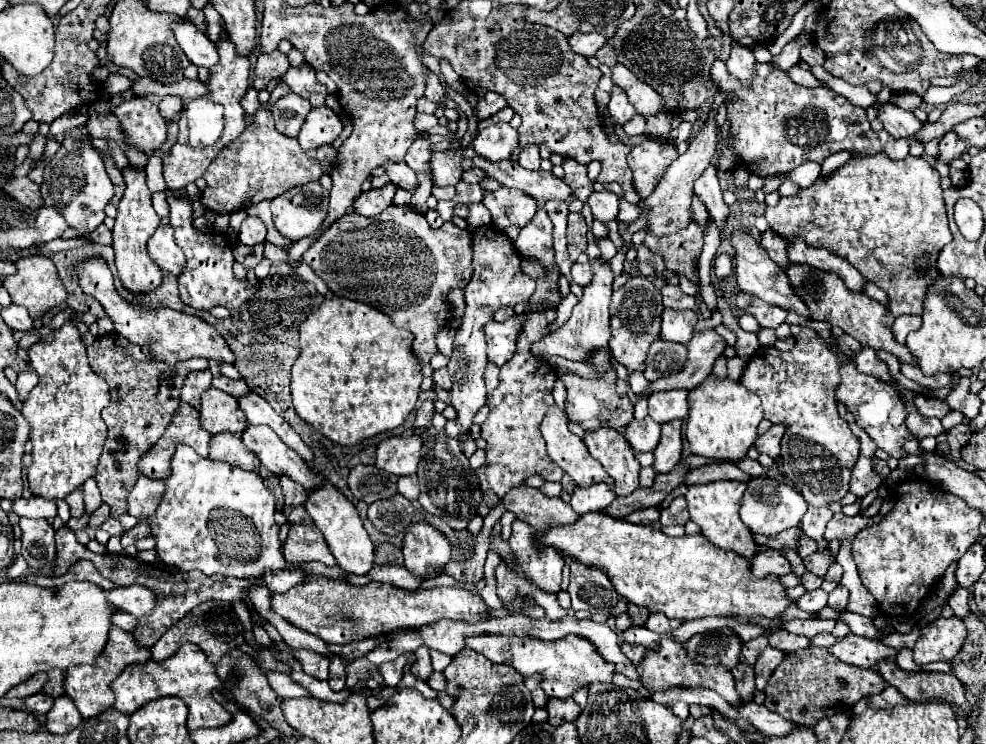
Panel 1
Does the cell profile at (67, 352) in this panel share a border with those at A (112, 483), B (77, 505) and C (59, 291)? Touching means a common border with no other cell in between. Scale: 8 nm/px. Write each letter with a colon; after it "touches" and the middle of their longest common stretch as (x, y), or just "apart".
A: touches (102, 409)
B: touches (72, 491)
C: apart

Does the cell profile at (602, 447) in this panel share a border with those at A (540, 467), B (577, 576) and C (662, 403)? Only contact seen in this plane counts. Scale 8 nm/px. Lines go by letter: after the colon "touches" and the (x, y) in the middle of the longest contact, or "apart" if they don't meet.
A: apart
B: apart
C: apart

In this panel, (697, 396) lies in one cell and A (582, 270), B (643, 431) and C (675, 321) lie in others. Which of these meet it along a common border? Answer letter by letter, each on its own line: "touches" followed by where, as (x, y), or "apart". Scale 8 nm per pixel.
A: apart
B: apart
C: apart

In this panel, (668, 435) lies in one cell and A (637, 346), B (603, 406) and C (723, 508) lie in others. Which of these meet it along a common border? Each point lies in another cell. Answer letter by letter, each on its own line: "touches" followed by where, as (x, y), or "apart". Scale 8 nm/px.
A: apart
B: apart
C: apart

